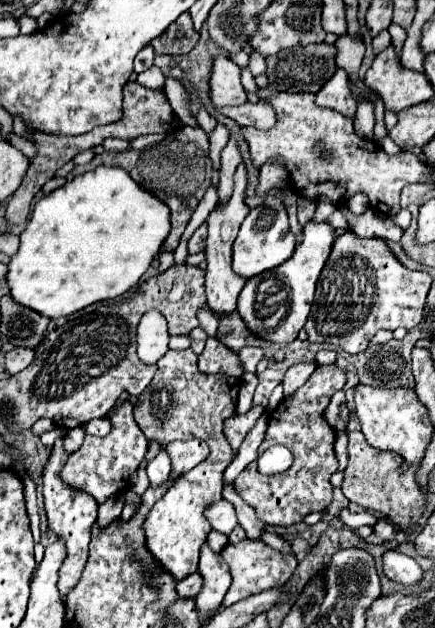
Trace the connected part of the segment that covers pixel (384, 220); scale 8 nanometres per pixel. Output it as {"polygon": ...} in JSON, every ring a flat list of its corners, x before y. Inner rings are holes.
{"polygon":[[339,203,338,209,345,213,347,217,347,229,337,229,337,237,351,231,357,237,375,237,375,239,383,239,383,241,399,241,403,229,397,227,389,217,379,215,375,209,367,209,363,215,351,213,347,207]]}

